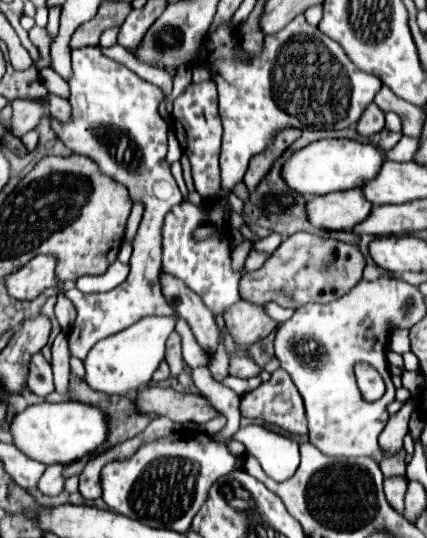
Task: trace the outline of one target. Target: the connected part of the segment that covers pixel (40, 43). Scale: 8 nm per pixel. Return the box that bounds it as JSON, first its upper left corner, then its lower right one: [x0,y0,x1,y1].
[29,28,51,70]

